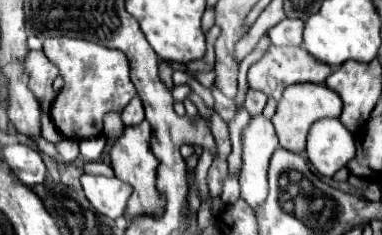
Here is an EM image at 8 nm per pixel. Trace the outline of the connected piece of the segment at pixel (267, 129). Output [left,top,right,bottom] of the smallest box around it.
[241,116,279,208]

